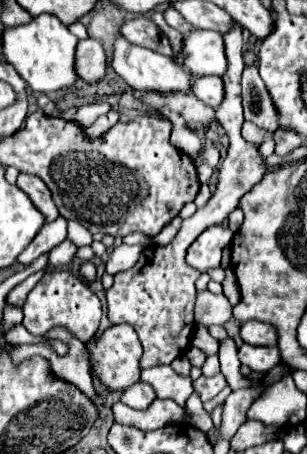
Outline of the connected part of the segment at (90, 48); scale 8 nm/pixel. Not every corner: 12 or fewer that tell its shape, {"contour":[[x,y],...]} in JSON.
{"contour":[[96,39],[76,47],[76,75],[94,83],[106,73],[106,55]]}

